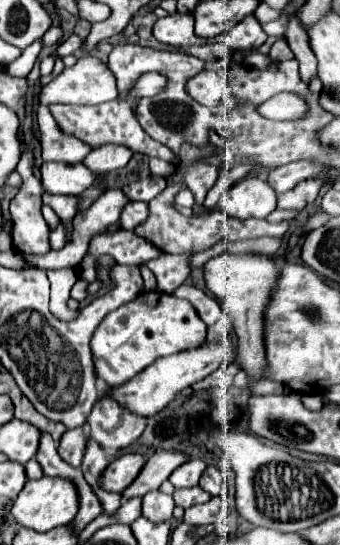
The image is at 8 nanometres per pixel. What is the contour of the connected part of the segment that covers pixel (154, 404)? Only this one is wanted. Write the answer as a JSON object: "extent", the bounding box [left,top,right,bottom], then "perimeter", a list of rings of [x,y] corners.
{"extent":[110,338,236,418],"perimeter":[[[222,338],[216,344],[204,344],[194,350],[178,352],[174,356],[164,356],[162,360],[150,364],[150,368],[146,368],[146,372],[140,372],[138,376],[134,376],[134,380],[128,380],[126,384],[112,388],[110,396],[128,412],[134,412],[142,418],[150,418],[150,416],[158,414],[160,410],[164,410],[184,388],[192,386],[198,380],[204,380],[220,364],[232,362],[234,356],[236,356],[236,346],[232,344],[230,338]]]}

